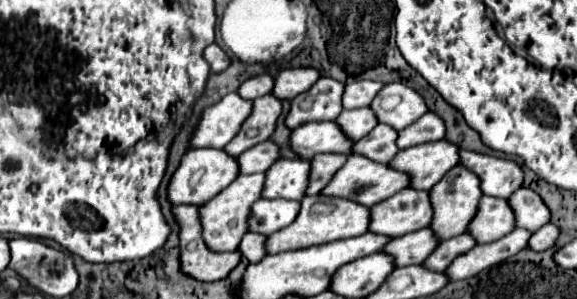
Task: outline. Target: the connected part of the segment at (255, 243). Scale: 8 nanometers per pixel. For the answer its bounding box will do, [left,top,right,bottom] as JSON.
[239,233,267,263]

